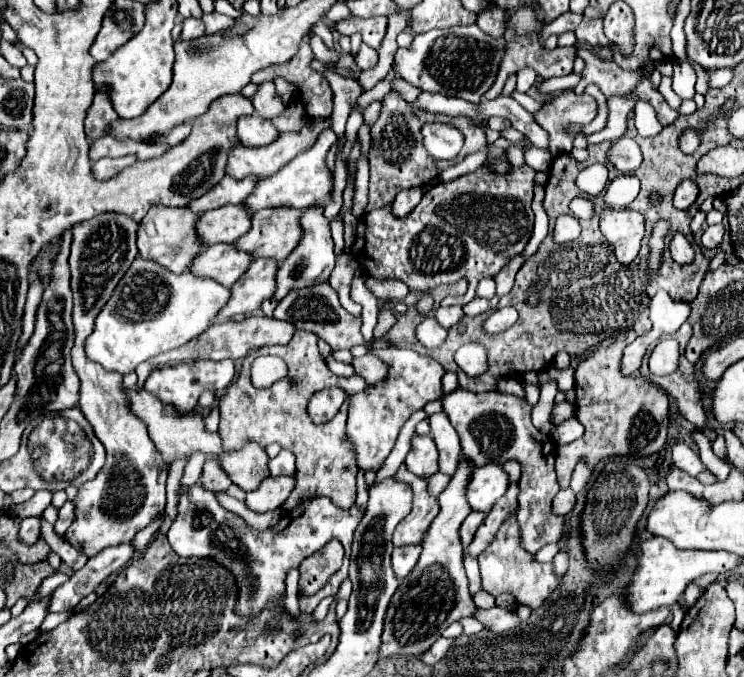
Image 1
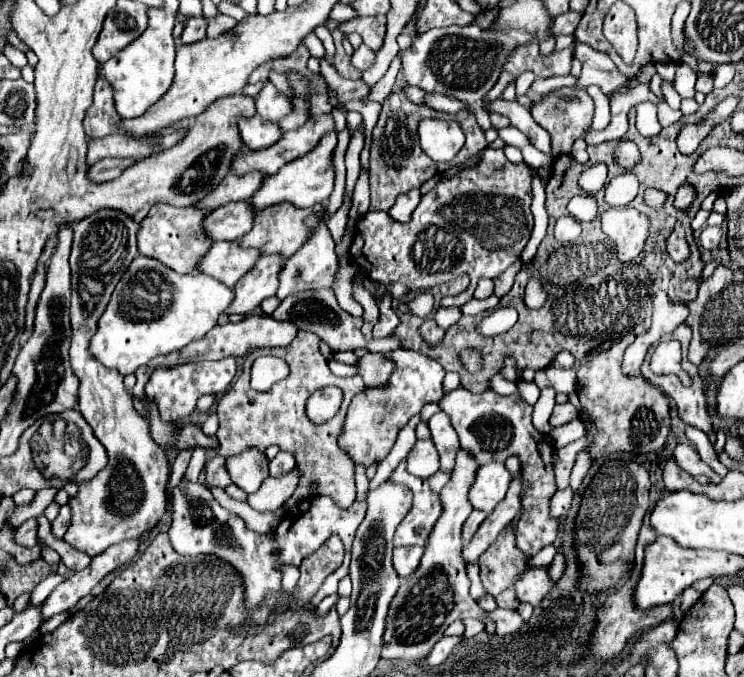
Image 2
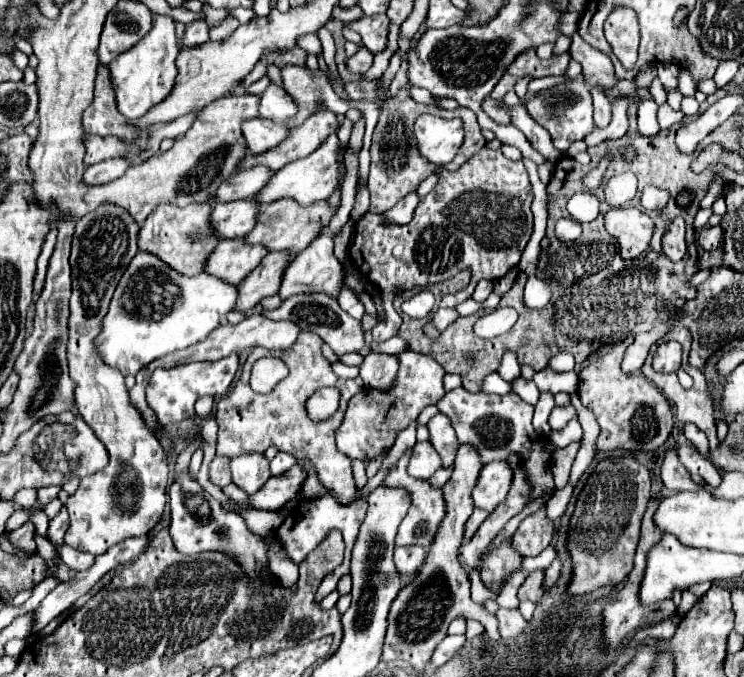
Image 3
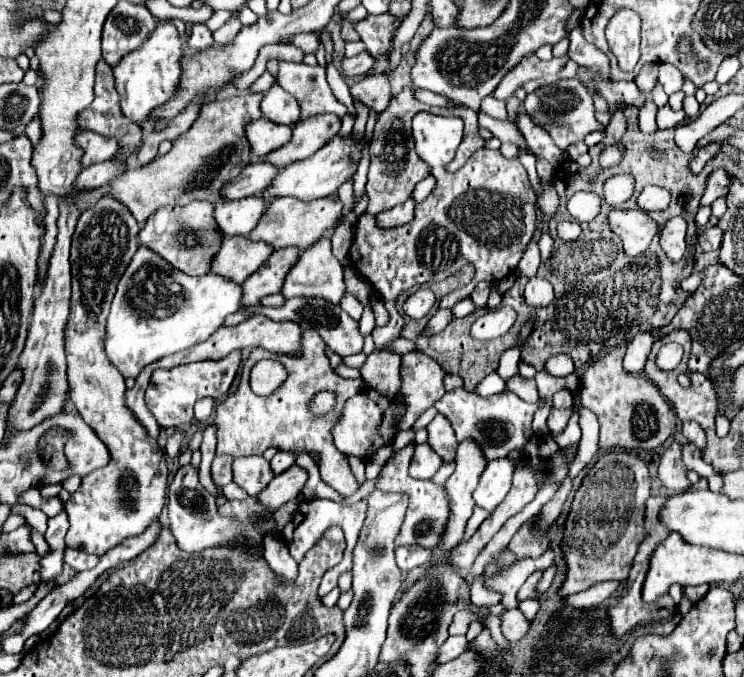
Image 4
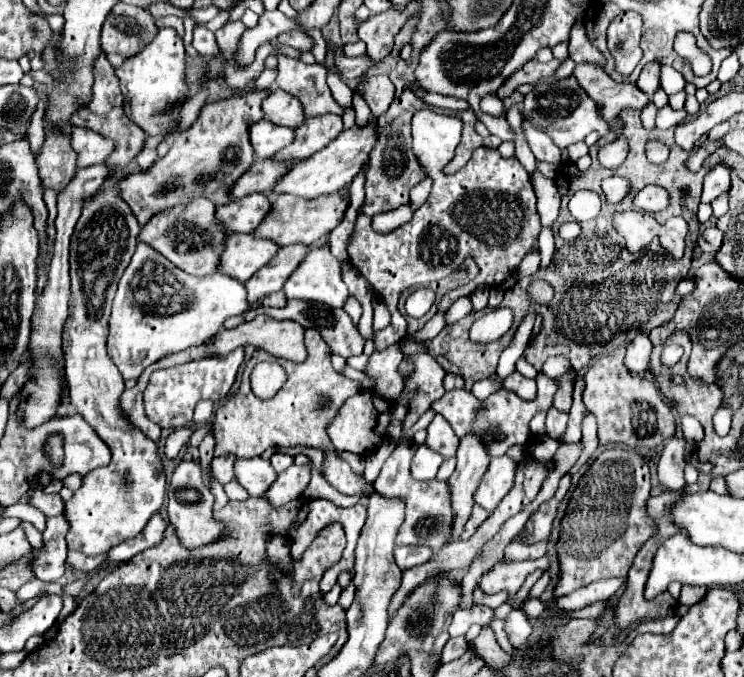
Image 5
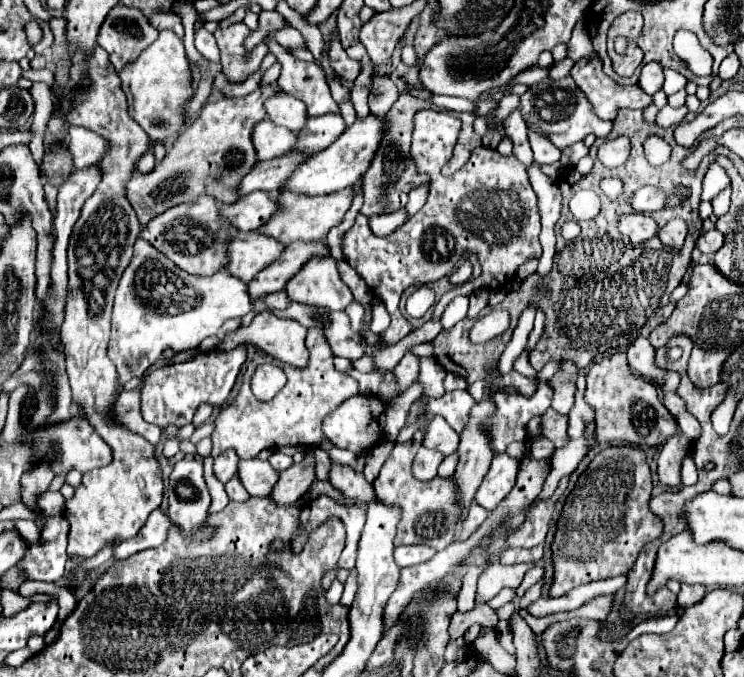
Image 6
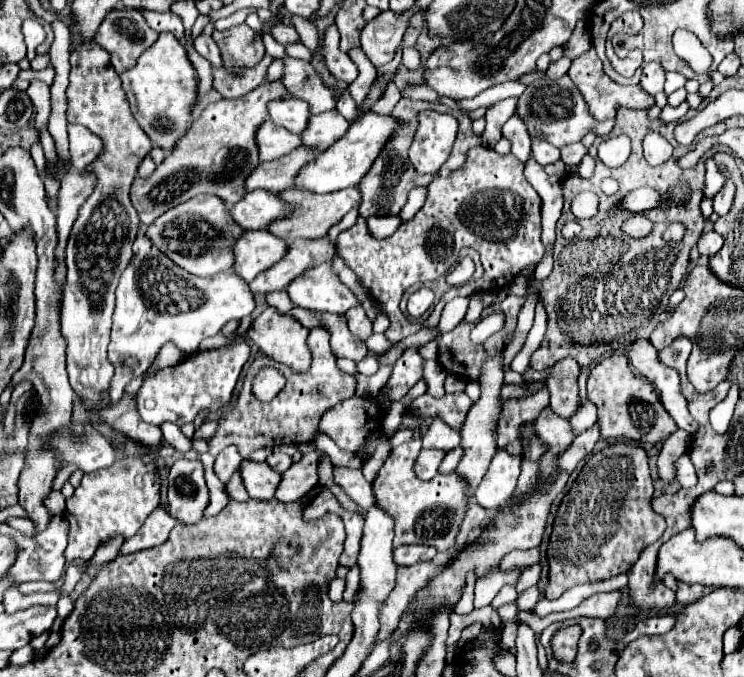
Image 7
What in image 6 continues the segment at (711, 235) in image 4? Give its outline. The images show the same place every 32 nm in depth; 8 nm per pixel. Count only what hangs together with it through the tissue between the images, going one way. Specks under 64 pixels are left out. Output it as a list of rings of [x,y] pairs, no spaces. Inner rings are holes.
[[[708,230],[708,232],[702,232],[696,246],[702,254],[714,254],[722,248],[722,242],[724,242],[724,236],[718,232],[718,230]]]

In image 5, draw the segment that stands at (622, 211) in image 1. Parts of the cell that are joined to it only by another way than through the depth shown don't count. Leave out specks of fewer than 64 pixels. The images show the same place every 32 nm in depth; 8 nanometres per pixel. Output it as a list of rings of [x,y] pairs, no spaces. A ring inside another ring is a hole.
[[[622,212],[614,214],[616,230],[626,238],[626,248],[630,252],[644,250],[654,236],[660,232],[660,224],[648,212]]]

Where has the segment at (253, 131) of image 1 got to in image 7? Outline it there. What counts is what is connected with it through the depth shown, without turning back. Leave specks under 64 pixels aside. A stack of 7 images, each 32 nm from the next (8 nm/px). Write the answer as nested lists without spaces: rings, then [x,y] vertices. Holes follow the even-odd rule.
[[[266,120],[266,124],[258,128],[258,148],[264,162],[282,158],[290,154],[290,150],[296,150],[300,144],[300,136],[290,134],[282,126],[274,126],[274,122],[270,120]]]

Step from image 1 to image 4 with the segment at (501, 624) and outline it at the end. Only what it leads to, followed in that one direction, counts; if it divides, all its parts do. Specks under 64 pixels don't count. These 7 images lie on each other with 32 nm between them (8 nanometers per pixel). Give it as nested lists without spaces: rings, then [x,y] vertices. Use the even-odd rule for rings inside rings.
[[[520,608],[508,610],[506,614],[500,616],[500,620],[502,620],[502,632],[510,642],[520,642],[524,638],[524,634],[528,634],[528,630],[530,630],[530,622],[520,612]]]

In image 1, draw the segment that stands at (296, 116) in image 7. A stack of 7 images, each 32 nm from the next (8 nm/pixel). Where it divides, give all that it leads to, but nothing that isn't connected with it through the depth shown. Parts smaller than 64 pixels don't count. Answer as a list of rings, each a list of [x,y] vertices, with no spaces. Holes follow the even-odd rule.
[[[264,82],[260,84],[258,92],[254,94],[254,110],[258,116],[262,118],[276,118],[286,110],[286,102],[278,96],[274,82]]]

